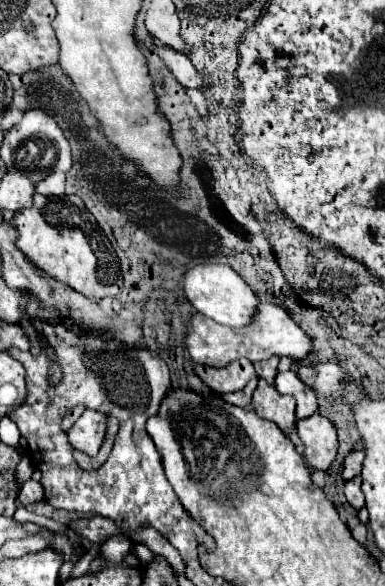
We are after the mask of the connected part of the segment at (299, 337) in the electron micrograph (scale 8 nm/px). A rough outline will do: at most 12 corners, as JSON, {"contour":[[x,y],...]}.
{"contour":[[258,305],[248,329],[194,315],[186,347],[194,363],[224,367],[246,357],[312,353],[286,309]]}

